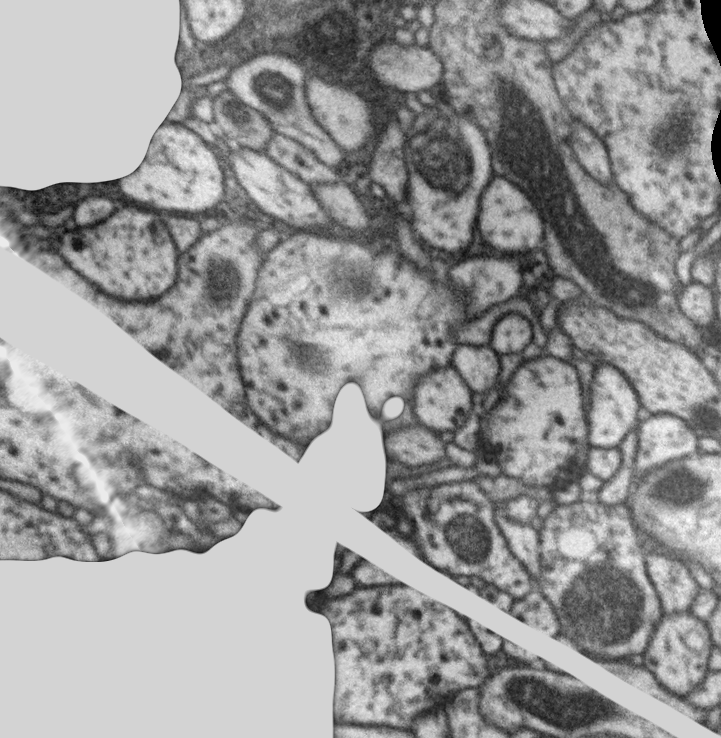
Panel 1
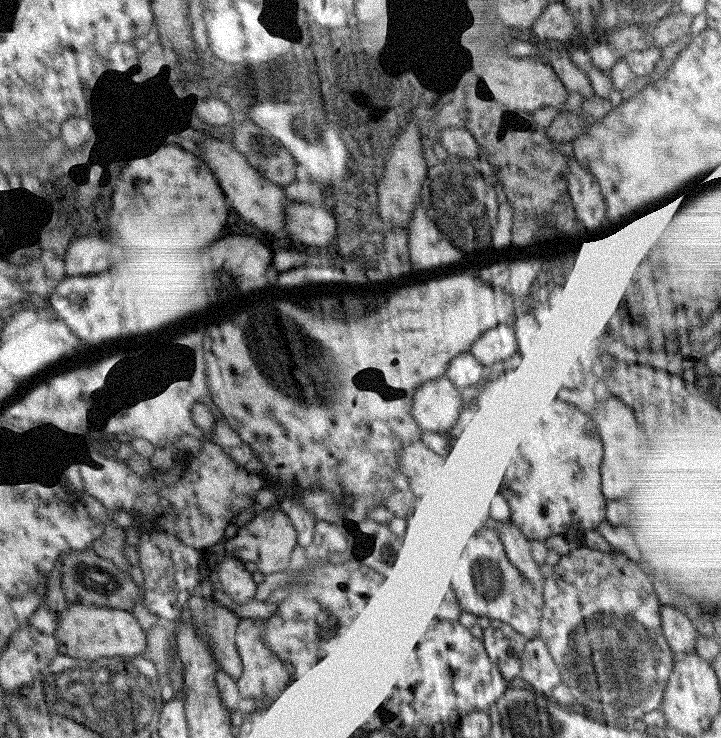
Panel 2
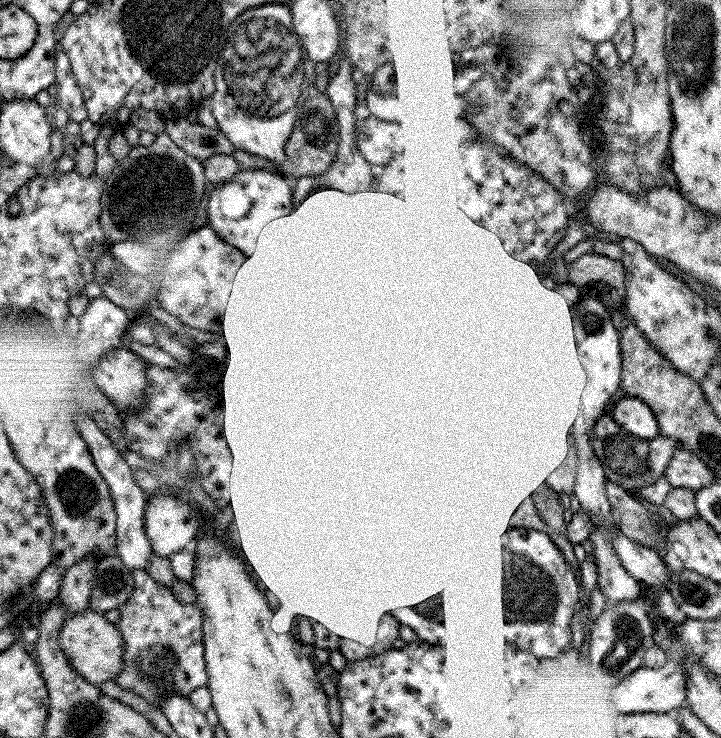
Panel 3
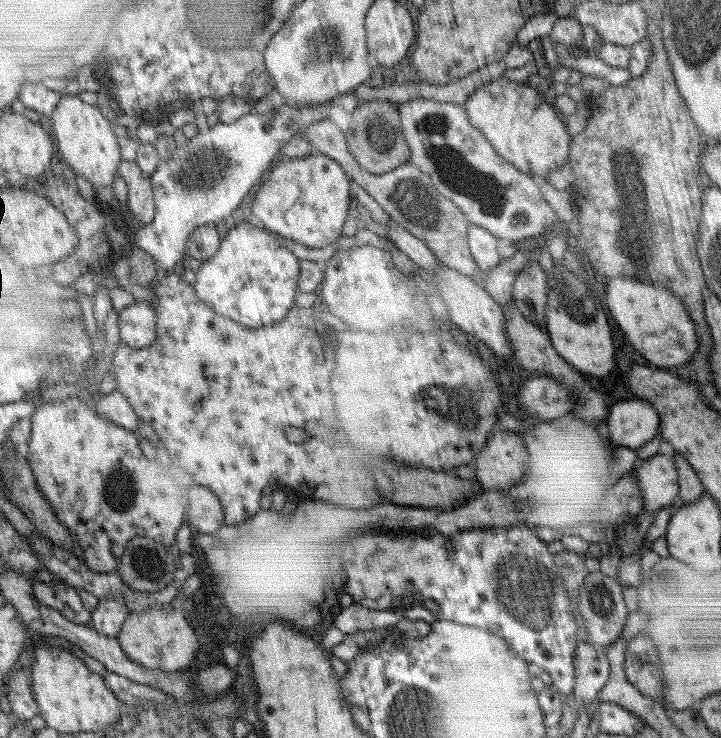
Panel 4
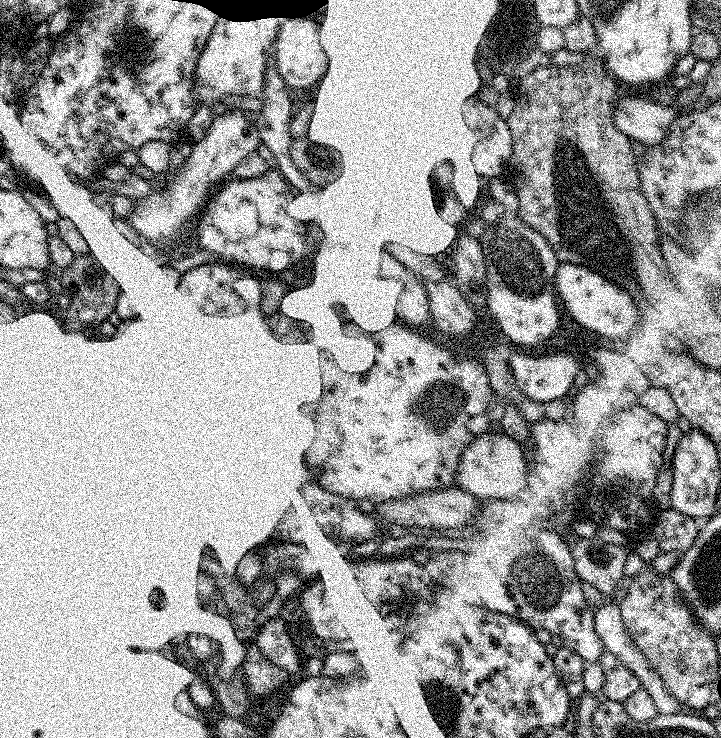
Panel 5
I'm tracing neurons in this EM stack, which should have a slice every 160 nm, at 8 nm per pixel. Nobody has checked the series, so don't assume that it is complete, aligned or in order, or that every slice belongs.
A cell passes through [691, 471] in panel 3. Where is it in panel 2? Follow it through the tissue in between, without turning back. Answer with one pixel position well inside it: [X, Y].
[549, 470]

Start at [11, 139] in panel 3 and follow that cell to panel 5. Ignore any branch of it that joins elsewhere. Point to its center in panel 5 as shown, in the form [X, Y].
[8, 229]

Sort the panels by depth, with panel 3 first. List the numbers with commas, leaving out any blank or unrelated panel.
3, 4, 5, 1, 2

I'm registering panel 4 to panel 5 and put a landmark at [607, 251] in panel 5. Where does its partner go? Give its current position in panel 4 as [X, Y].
[655, 276]

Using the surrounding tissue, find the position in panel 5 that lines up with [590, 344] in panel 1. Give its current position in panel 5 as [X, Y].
[679, 397]

